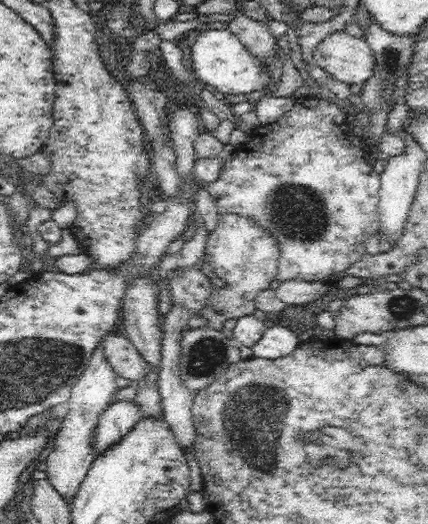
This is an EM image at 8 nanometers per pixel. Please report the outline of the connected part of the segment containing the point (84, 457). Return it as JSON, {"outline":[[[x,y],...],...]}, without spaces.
{"outline":[[[103,340],[98,344],[98,348],[94,348],[84,373],[71,388],[68,400],[69,412],[59,422],[55,434],[54,450],[44,461],[47,464],[46,478],[52,483],[54,489],[60,493],[60,496],[68,502],[74,498],[91,464],[97,457],[95,448],[91,445],[93,430],[96,428],[100,414],[113,402],[115,394],[119,390],[116,385],[117,375],[106,360],[102,343]]]}

